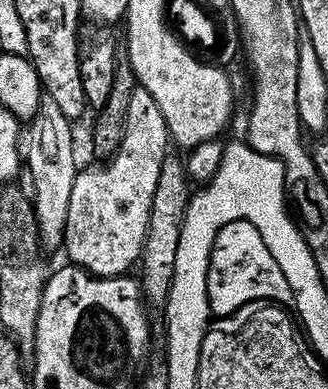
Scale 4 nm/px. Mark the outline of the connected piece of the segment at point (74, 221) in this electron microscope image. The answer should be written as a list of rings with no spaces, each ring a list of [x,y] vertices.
[[[136,84],[119,147],[104,161],[107,163],[82,167],[71,186],[61,247],[70,265],[79,266],[97,278],[117,278],[126,275],[130,271],[127,269],[140,261],[149,226],[149,208],[153,208],[150,196],[141,198],[141,187],[157,184],[161,164],[169,154],[167,146],[165,116],[161,116],[157,100],[141,84]]]

